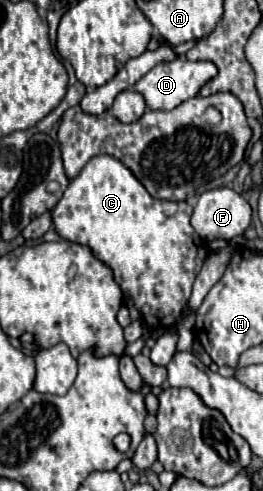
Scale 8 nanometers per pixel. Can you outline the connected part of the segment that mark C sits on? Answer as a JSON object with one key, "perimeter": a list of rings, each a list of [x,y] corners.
{"perimeter":[[[99,155],[93,157],[75,179],[71,179],[63,197],[53,207],[53,225],[55,229],[59,229],[57,233],[63,239],[87,245],[97,259],[113,269],[115,281],[119,283],[123,293],[129,293],[133,297],[133,305],[141,311],[145,325],[151,331],[157,331],[175,325],[175,319],[179,317],[191,295],[193,281],[201,271],[203,261],[207,259],[205,241],[189,223],[191,211],[193,209],[187,201],[163,201],[151,197],[119,159],[111,155]]]}

